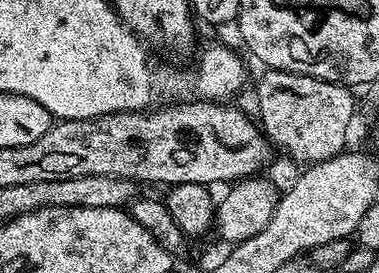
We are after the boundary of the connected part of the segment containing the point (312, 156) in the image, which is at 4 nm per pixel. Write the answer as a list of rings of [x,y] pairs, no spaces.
[[[270,69],[262,73],[264,75],[260,77],[259,84],[255,83],[253,88],[260,105],[257,119],[268,140],[278,150],[280,147],[287,151],[288,157],[298,165],[320,163],[343,154],[348,146],[347,130],[355,115],[352,88],[301,73]]]

